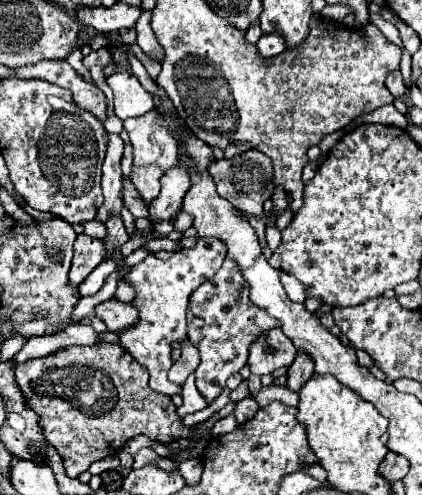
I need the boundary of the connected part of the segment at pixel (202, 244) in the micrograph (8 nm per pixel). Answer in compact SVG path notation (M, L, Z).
M214 237L198 239L198 245L192 249L182 249L174 253L168 261L158 259L156 255L148 255L142 263L134 265L122 279L128 281L136 289L136 309L140 311L140 321L132 325L132 329L124 329L124 333L116 333L120 347L126 349L140 365L144 365L150 373L148 385L156 393L174 395L180 393L180 385L174 385L168 381L166 373L172 367L170 351L174 341L186 339L186 309L188 299L194 289L198 289L204 281L216 275L216 271L222 267L222 261L226 257L226 245Z

